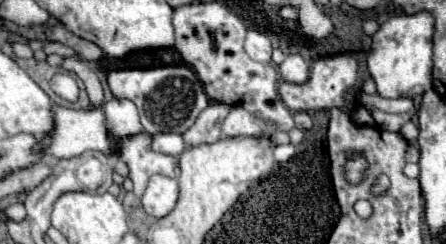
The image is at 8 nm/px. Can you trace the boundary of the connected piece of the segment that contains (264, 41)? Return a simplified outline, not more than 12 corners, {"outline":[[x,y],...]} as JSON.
{"outline":[[250,29],[246,53],[260,63],[270,63],[270,39]]}

